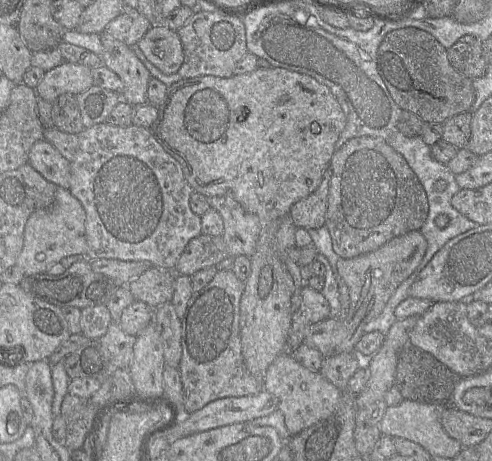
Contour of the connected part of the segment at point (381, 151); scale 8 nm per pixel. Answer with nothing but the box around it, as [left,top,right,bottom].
[325,138,429,259]

